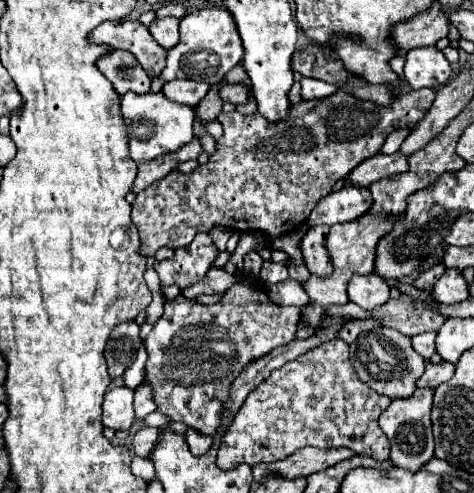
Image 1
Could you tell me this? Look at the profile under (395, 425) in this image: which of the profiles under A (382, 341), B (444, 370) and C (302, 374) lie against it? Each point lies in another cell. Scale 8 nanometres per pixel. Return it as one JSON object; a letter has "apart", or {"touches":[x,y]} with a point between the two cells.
{"A":{"touches":[405,397]},"B":{"touches":[426,387]},"C":{"touches":[383,431]}}

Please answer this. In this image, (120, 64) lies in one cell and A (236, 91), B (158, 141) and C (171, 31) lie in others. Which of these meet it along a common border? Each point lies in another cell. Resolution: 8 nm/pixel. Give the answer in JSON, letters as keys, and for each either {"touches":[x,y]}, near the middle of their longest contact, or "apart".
{"A":"apart","B":{"touches":[134,92]},"C":"apart"}

